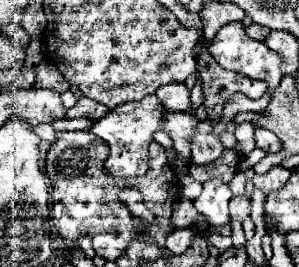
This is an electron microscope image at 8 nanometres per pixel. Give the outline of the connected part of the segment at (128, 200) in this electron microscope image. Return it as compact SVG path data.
M123 189L121 191L121 203L127 205L127 209L131 211L131 215L135 217L145 217L145 203L143 203L143 195L137 189Z

